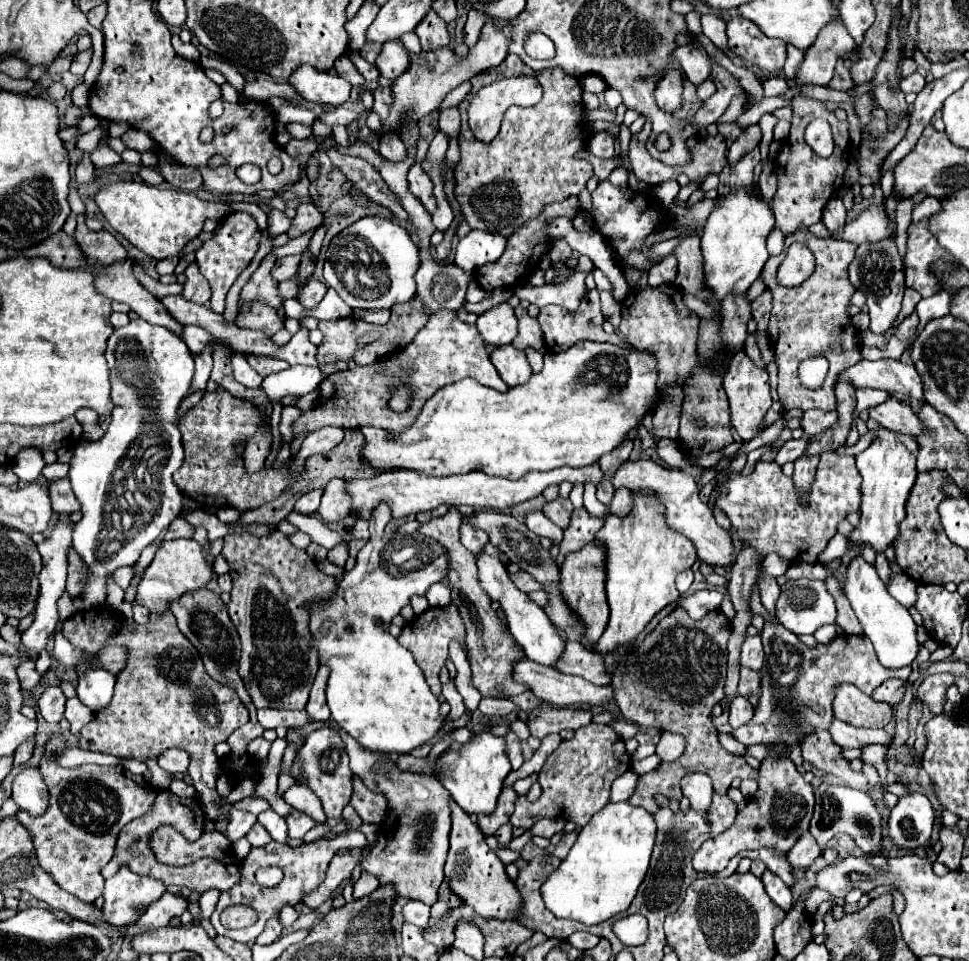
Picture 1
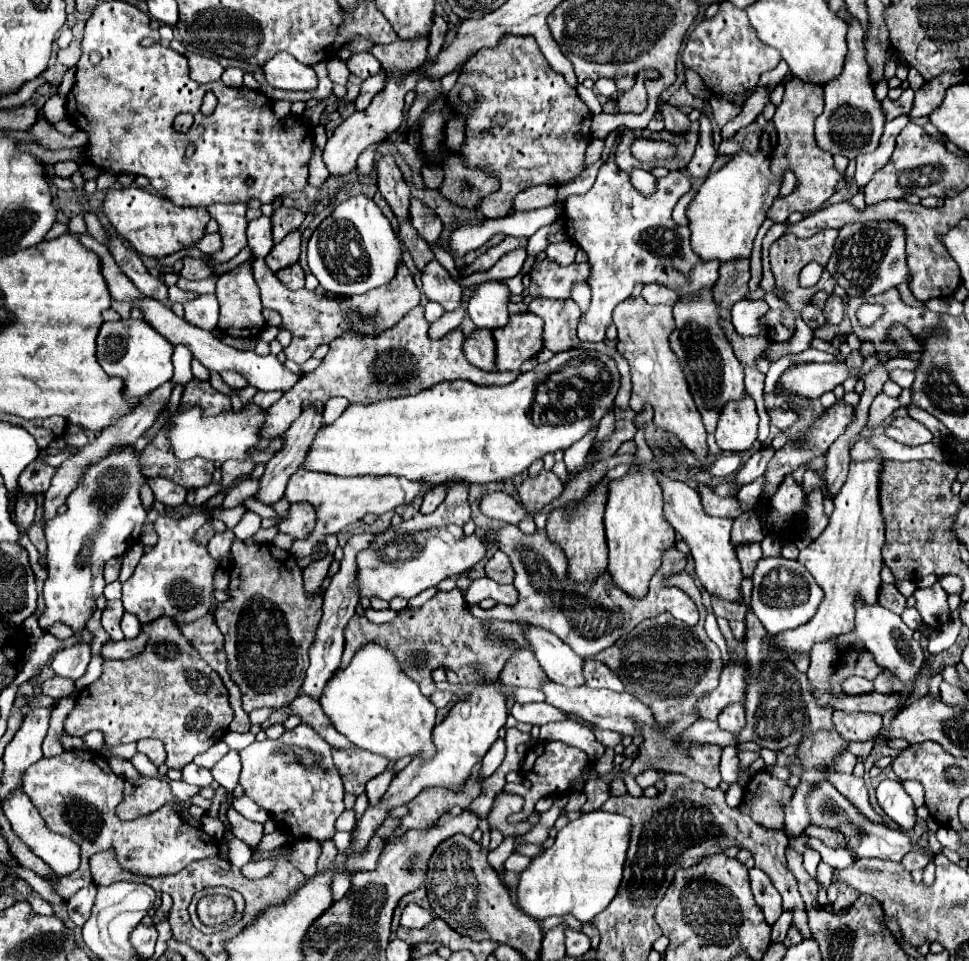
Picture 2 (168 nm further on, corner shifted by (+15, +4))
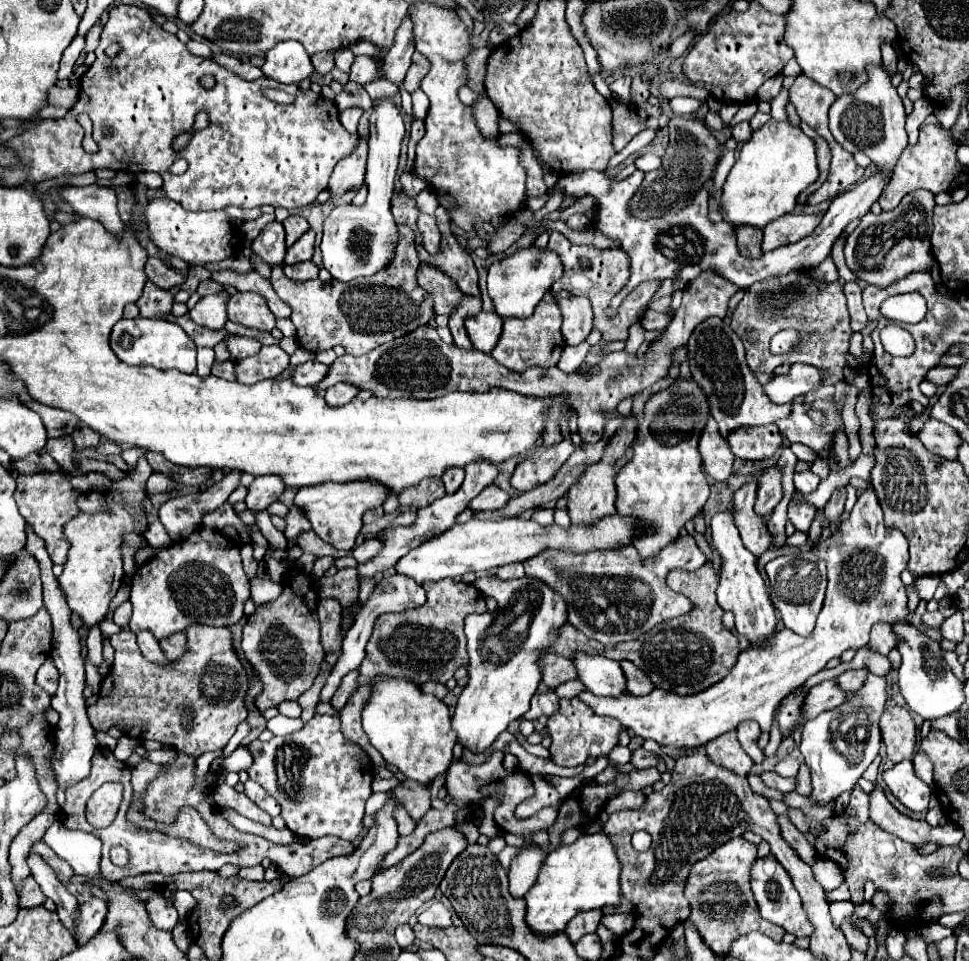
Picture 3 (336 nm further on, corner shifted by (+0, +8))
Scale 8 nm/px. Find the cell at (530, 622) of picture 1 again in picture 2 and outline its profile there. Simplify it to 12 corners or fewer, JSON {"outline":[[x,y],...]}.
{"outline":[[524,624],[532,652],[552,682],[584,684],[584,660],[556,634]]}

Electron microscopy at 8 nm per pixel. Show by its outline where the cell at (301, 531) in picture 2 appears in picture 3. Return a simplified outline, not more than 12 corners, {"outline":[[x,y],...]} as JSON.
{"outline":[[293,506],[287,514],[285,536],[293,540],[311,530],[303,508]]}

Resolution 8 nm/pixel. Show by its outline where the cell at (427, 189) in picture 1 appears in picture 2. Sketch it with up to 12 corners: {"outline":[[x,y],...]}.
{"outline":[[416,198],[410,204],[410,222],[422,240],[436,244],[442,222]]}

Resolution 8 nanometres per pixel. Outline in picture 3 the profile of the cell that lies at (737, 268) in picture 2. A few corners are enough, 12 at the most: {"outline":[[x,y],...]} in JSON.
{"outline":[[735,228],[743,258],[761,258],[763,232]]}

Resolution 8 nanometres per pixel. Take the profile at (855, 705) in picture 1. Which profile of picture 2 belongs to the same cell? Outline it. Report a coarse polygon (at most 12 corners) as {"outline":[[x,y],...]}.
{"outline":[[834,712],[836,730],[852,742],[878,738],[882,716]]}

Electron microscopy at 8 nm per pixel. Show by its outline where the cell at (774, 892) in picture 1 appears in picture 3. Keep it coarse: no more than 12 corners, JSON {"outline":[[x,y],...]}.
{"outline":[[769,854],[753,864],[751,886],[765,920],[795,936],[813,928],[801,898]]}

